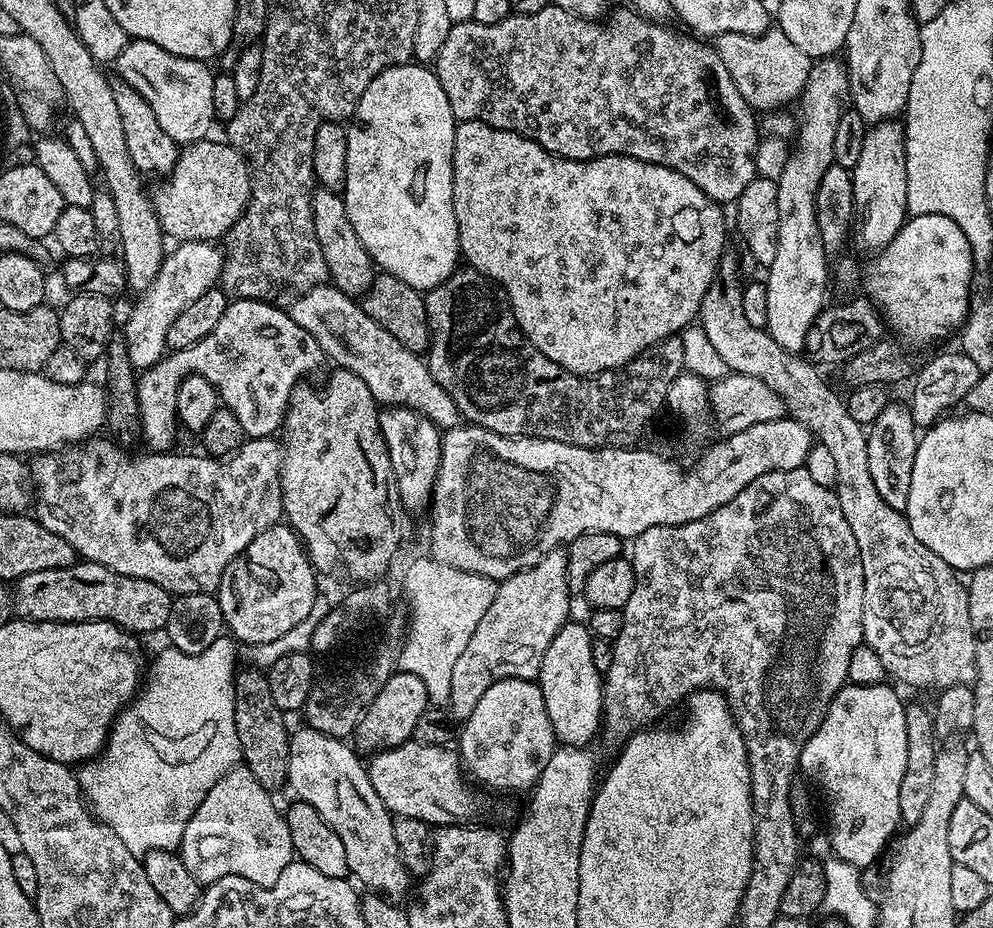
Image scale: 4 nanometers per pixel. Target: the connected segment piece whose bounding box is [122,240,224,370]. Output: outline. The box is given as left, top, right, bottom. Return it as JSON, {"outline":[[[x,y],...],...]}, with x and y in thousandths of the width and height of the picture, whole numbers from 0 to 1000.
{"outline":[[[202,259],[182,260],[177,267],[175,270],[172,268],[166,275],[159,300],[140,320],[141,328],[134,332],[133,337],[129,341],[129,346],[125,349],[125,356],[123,356],[131,390],[141,399],[165,387],[169,375],[167,360],[171,360],[171,351],[187,334],[187,330],[195,330],[195,325],[199,325],[199,321],[203,321],[203,317],[207,317],[207,313],[219,309],[226,295],[226,272],[217,262]]]}

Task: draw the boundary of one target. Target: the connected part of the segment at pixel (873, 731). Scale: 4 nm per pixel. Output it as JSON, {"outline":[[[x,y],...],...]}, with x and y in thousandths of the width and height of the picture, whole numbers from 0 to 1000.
{"outline":[[[894,735],[880,739],[851,737],[836,756],[824,787],[808,804],[805,831],[826,848],[834,861],[835,881],[846,888],[838,901],[839,919],[886,918],[890,914],[890,901],[884,893],[854,897],[850,888],[878,888],[882,875],[890,875],[894,888],[905,885],[904,850],[908,834],[912,834],[912,759],[897,739]]]}

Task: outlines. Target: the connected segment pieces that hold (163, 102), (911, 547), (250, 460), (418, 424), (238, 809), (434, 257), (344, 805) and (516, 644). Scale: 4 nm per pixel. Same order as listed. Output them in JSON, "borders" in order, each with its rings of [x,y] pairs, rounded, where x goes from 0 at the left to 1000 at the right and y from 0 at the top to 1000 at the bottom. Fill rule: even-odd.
{"borders":[[[[130,42],[128,50],[115,66],[116,81],[127,87],[155,119],[155,127],[159,127],[159,136],[175,149],[179,157],[197,155],[201,151],[210,150],[213,134],[219,133],[216,123],[216,78],[204,65],[183,63],[179,58],[171,58],[171,54],[163,54],[155,45]]],[[[737,274],[730,275],[725,281],[723,304],[718,304],[711,321],[707,321],[703,349],[709,353],[716,372],[723,377],[724,385],[731,390],[734,402],[751,403],[755,407],[763,407],[763,412],[771,412],[771,416],[775,416],[775,420],[779,420],[779,425],[783,425],[790,431],[793,447],[808,459],[812,459],[812,463],[816,463],[819,471],[828,481],[832,481],[832,485],[836,485],[840,502],[844,505],[840,529],[848,545],[852,563],[856,563],[856,571],[860,574],[860,584],[864,584],[864,597],[868,601],[870,694],[878,698],[880,705],[884,705],[884,709],[888,709],[891,725],[899,734],[907,733],[908,736],[919,737],[922,741],[940,741],[940,744],[978,738],[983,732],[981,709],[983,684],[979,678],[972,626],[967,626],[970,624],[962,612],[949,606],[945,597],[933,593],[933,588],[928,588],[928,584],[920,580],[920,571],[916,571],[910,552],[900,550],[892,545],[892,541],[888,541],[888,534],[884,532],[884,528],[880,528],[880,515],[876,515],[871,458],[860,455],[851,428],[845,427],[826,406],[827,398],[823,393],[815,390],[809,383],[788,377],[788,373],[783,373],[783,369],[775,364],[772,356],[755,351],[751,337],[747,335],[748,316],[745,289],[741,286]]],[[[265,470],[259,474],[247,473],[244,482],[229,494],[215,494],[208,489],[201,491],[173,491],[169,487],[154,486],[153,491],[145,491],[142,496],[133,497],[128,486],[112,473],[101,474],[93,472],[80,481],[69,482],[59,489],[40,489],[31,497],[32,515],[36,519],[36,539],[40,553],[38,559],[46,571],[54,571],[58,580],[66,580],[78,600],[84,601],[90,608],[102,608],[113,612],[119,619],[127,619],[131,623],[139,623],[147,627],[155,627],[163,631],[174,643],[186,642],[187,640],[199,640],[200,638],[217,639],[221,635],[226,615],[232,610],[232,606],[246,596],[270,569],[283,564],[286,542],[284,541],[284,528],[282,527],[282,503],[286,501],[286,485],[281,473],[273,470]]],[[[391,438],[383,445],[383,467],[393,489],[397,530],[401,539],[403,534],[404,541],[415,552],[430,548],[435,541],[435,529],[445,498],[444,462],[416,440]]],[[[248,825],[233,828],[207,856],[203,869],[191,881],[179,915],[187,938],[201,954],[229,944],[252,946],[265,957],[280,950],[280,942],[295,930],[296,919],[287,876],[278,872],[274,858]]],[[[412,67],[392,71],[369,93],[369,101],[365,101],[350,138],[348,196],[344,210],[352,240],[384,294],[396,296],[426,317],[449,304],[465,280],[455,217],[455,171],[460,133],[449,97],[445,97],[445,88],[441,88],[438,77],[426,68]]],[[[309,782],[292,793],[292,830],[289,848],[298,852],[298,862],[307,862],[344,903],[348,912],[350,939],[360,944],[376,962],[388,968],[400,968],[411,961],[413,941],[403,923],[403,913],[397,903],[397,879],[381,860],[371,837],[368,820],[353,801],[324,791]]],[[[561,593],[550,597],[536,612],[523,616],[513,625],[503,626],[497,649],[489,657],[481,679],[473,683],[469,700],[461,713],[457,713],[457,731],[453,733],[453,772],[456,777],[471,775],[473,765],[481,761],[481,752],[503,733],[522,731],[540,733],[544,727],[550,696],[558,692],[558,683],[566,673],[573,671],[572,658],[577,643],[572,636],[572,597]]]]}

